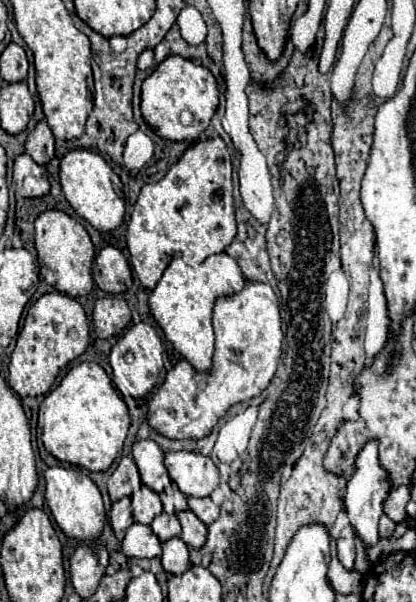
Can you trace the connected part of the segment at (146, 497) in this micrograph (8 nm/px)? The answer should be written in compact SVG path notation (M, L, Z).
M140 486L132 494L132 510L134 520L140 524L152 524L154 516L162 512L162 502L156 492L152 492L148 486Z

